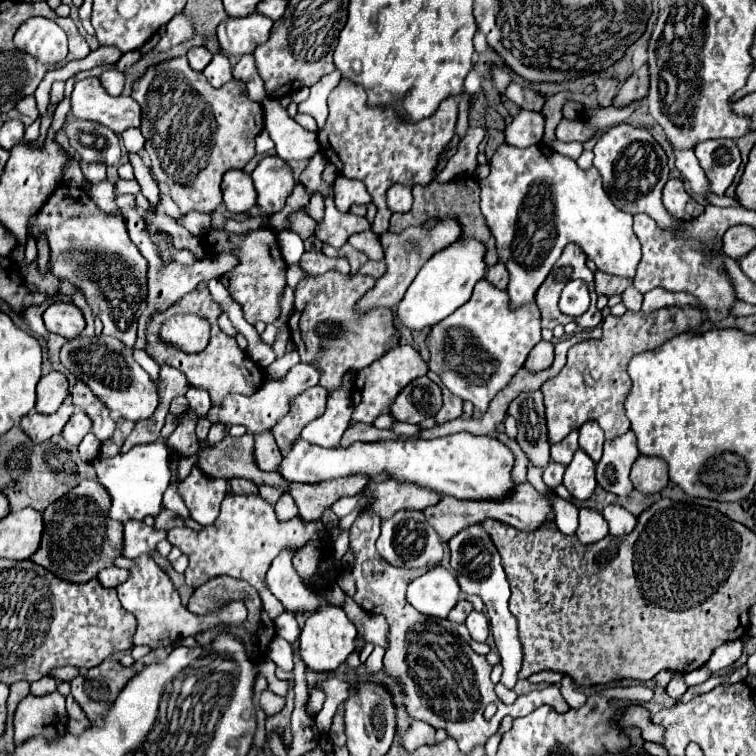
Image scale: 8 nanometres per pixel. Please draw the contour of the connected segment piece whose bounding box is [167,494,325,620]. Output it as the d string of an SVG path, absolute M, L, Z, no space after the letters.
M229 494L221 504L219 518L211 526L205 526L197 534L191 528L171 528L167 532L167 540L189 558L185 582L191 588L199 588L215 576L245 580L261 594L265 612L271 620L275 620L281 612L285 612L285 608L277 598L273 598L271 592L265 592L265 572L269 570L273 556L277 556L277 552L285 548L285 544L293 544L293 548L299 548L307 540L319 540L321 532L325 532L325 526L321 522L305 522L301 516L295 516L289 522L279 522L275 518L274 506L265 502L259 494Z

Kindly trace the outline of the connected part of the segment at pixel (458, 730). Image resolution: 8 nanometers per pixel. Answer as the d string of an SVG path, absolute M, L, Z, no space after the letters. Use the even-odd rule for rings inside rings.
M365 510L359 514L359 518L351 526L351 548L355 552L355 570L353 578L357 582L355 602L361 604L365 612L381 614L389 622L389 648L385 652L385 674L395 678L401 684L403 690L403 706L407 714L415 720L427 722L433 728L443 728L449 738L455 738L461 752L471 752L477 744L485 744L499 728L499 722L505 716L527 716L529 712L537 710L539 706L551 706L555 712L565 713L569 710L567 702L563 700L557 686L549 686L545 690L529 692L525 696L519 696L515 704L507 706L503 704L495 694L495 684L491 682L491 664L485 660L485 656L479 656L471 650L471 646L457 634L455 626L449 620L433 620L433 616L421 616L415 608L409 608L405 604L405 592L409 584L417 577L437 565L429 565L420 569L397 568L383 560L385 572L379 580L369 582L363 572L361 564L371 558L379 558L379 552L375 550L375 542L379 536L379 524L381 520ZM487 704L497 704L497 714L493 720L483 718L483 710Z

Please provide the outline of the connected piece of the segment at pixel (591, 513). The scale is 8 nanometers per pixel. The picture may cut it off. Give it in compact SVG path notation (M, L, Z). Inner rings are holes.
M583 508L579 510L579 528L575 532L581 544L593 544L607 536L607 524L601 512Z

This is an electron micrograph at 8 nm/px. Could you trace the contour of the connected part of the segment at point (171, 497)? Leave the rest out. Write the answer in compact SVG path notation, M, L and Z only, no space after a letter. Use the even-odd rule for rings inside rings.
M169 486L169 488L167 488L167 492L165 492L165 496L163 496L163 506L165 506L167 510L177 512L177 514L183 516L183 518L189 516L189 510L185 508L185 502L181 500L181 496L179 496L179 492L177 492L175 486Z

